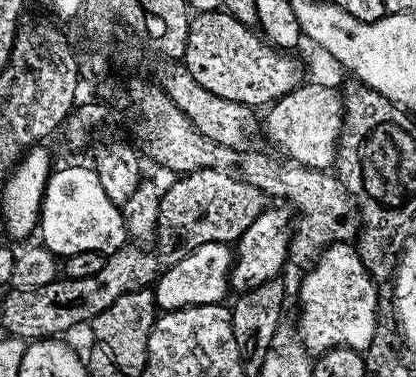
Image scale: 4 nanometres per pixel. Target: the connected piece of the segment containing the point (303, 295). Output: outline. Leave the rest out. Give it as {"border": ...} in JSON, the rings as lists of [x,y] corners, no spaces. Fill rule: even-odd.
{"border":[[[350,243],[327,245],[303,277],[306,278],[298,289],[296,332],[306,352],[321,355],[330,349],[368,348],[378,330],[380,294],[379,286],[358,258],[357,248]]]}

